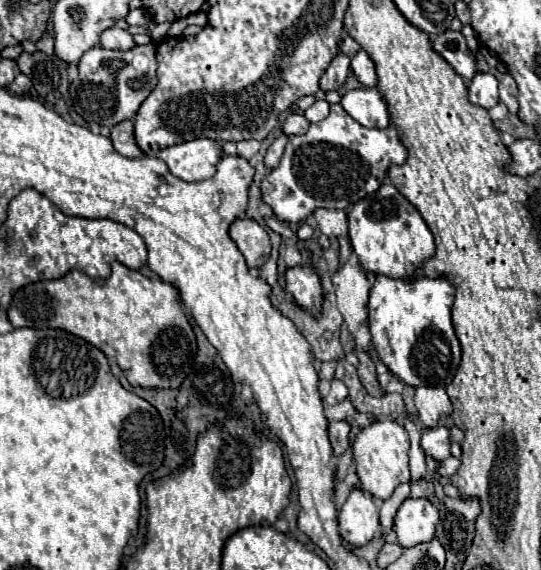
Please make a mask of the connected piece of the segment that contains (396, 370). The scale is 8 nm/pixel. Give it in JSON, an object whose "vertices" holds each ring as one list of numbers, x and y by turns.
{"vertices":[[377,275,369,295,369,329,379,359,405,385,445,387,461,361,461,347,451,325,455,289,447,279,417,275,411,283]]}

